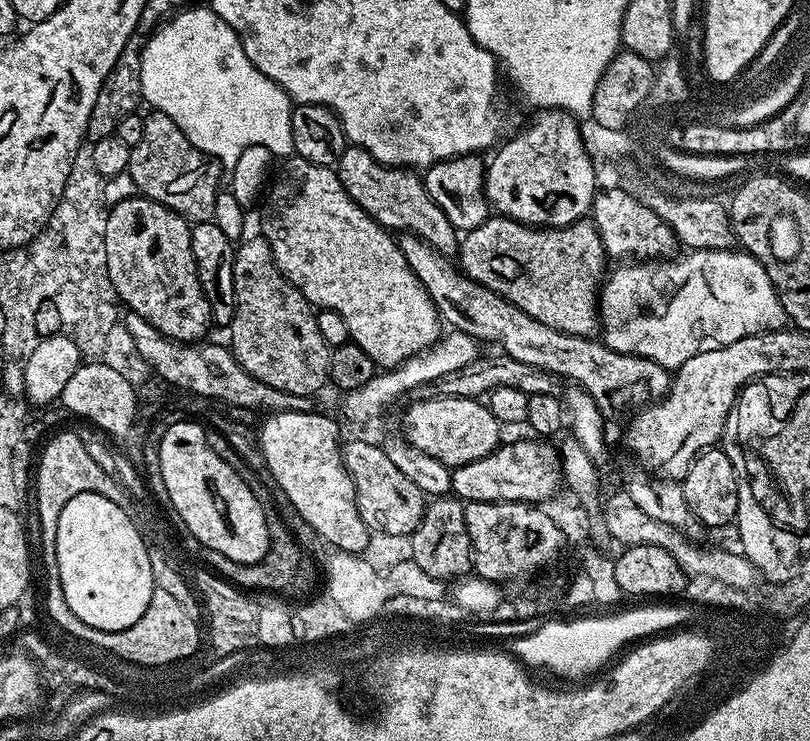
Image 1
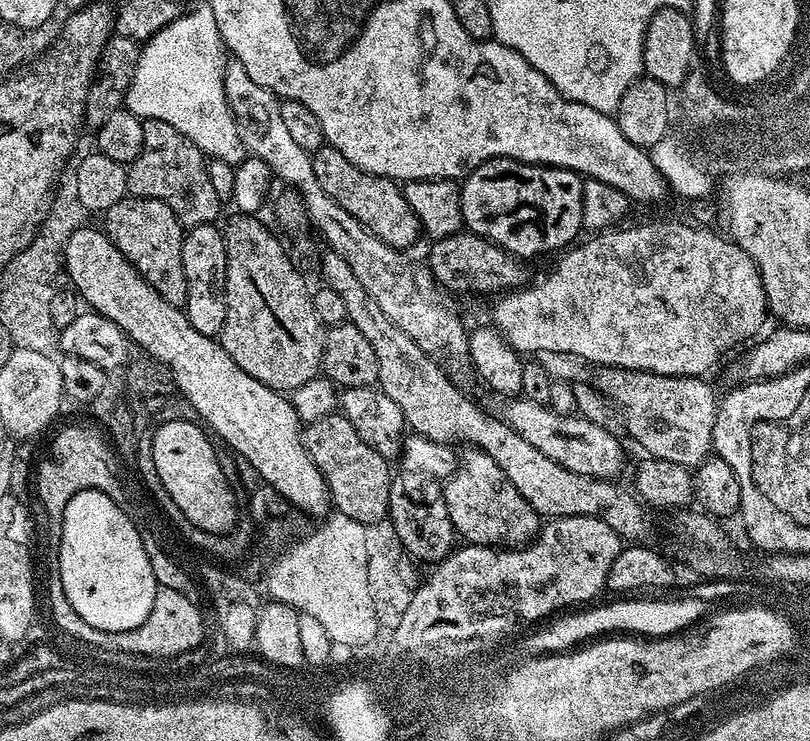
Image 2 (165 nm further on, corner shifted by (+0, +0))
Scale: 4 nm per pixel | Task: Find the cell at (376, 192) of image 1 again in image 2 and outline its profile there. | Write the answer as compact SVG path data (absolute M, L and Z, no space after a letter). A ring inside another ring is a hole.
M327 146L311 153L314 166L314 178L318 178L318 186L330 194L330 198L338 202L347 213L362 224L366 230L373 232L382 242L401 250L411 249L416 239L421 239L422 229L418 214L410 210L410 202L406 202L403 187L391 176L375 176L350 162L338 150Z

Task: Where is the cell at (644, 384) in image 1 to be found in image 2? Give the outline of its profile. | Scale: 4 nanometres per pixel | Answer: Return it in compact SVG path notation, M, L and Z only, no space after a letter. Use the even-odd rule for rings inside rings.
M629 368L595 369L594 386L620 410L627 435L632 435L654 460L681 464L692 470L713 455L712 439L718 392L698 376L663 376Z

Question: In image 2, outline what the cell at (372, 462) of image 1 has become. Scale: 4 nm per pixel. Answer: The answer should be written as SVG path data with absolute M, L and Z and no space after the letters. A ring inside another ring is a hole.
M333 414L326 418L318 418L303 429L304 448L310 454L314 466L322 474L328 492L332 496L331 507L339 515L354 518L354 522L362 525L376 524L388 515L390 506L390 486L394 475L389 461L378 454L350 426L350 422L342 414Z

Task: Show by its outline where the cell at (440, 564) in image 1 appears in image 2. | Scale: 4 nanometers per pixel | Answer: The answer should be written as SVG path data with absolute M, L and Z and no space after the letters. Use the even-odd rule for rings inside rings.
M397 471L390 486L387 519L397 531L397 538L401 540L403 551L416 562L445 560L453 552L458 540L456 529L450 522L450 510L444 497L444 484L433 476Z

